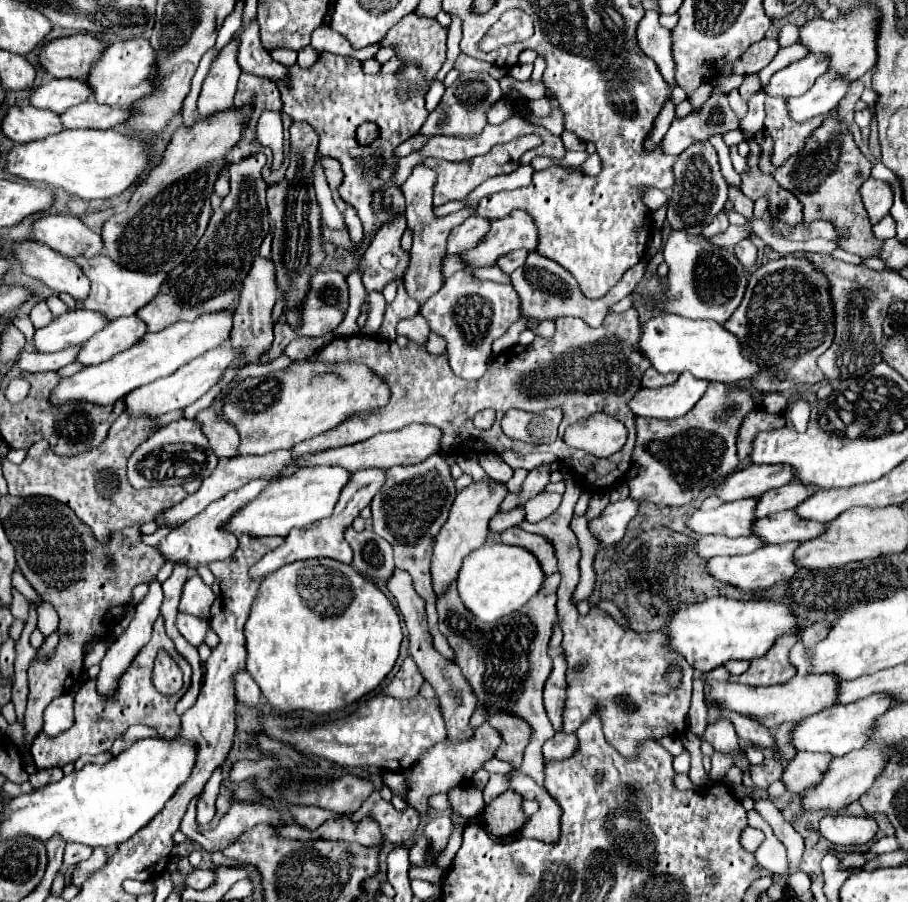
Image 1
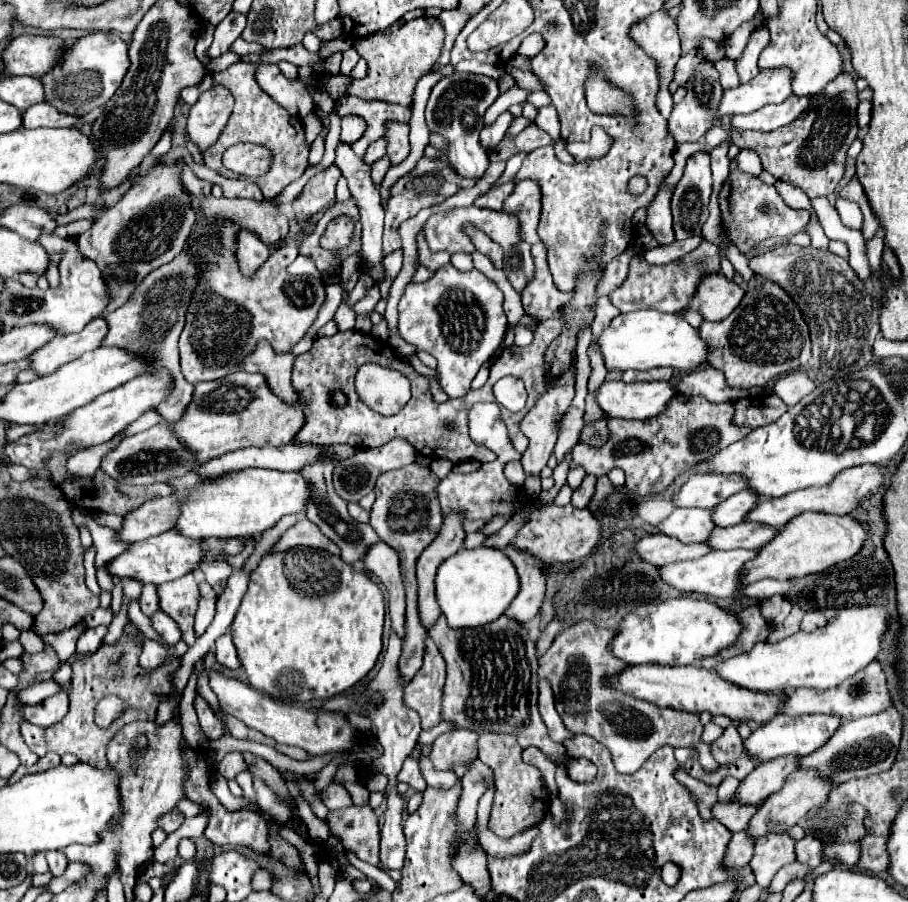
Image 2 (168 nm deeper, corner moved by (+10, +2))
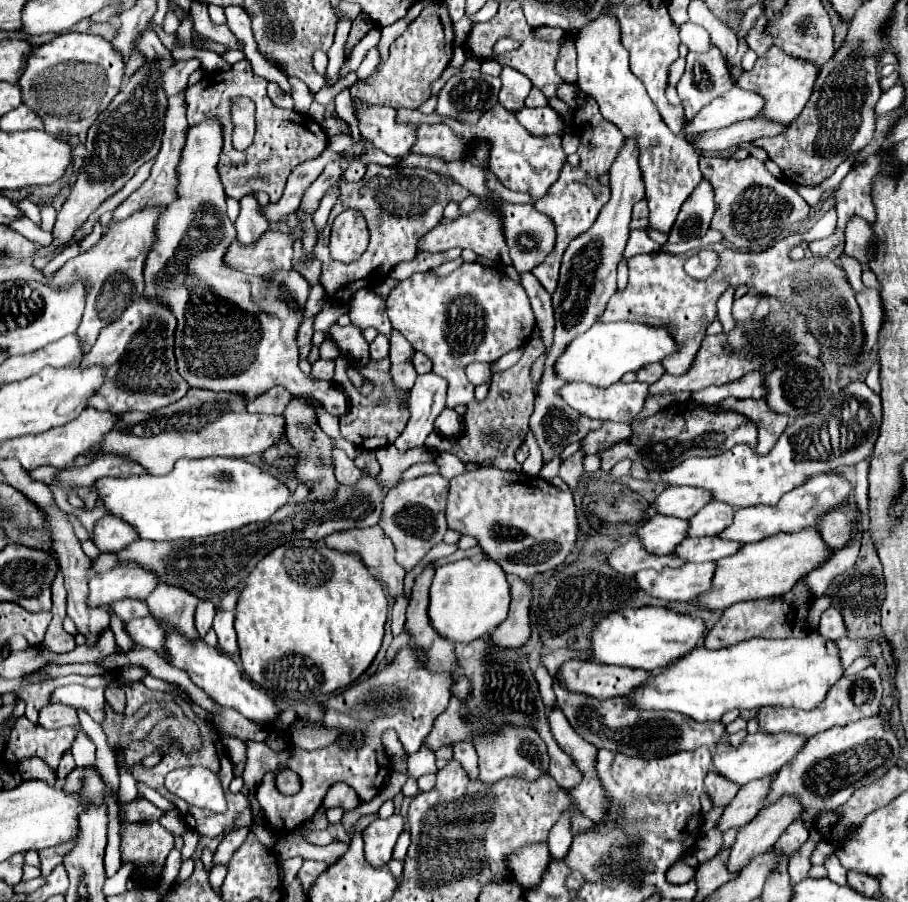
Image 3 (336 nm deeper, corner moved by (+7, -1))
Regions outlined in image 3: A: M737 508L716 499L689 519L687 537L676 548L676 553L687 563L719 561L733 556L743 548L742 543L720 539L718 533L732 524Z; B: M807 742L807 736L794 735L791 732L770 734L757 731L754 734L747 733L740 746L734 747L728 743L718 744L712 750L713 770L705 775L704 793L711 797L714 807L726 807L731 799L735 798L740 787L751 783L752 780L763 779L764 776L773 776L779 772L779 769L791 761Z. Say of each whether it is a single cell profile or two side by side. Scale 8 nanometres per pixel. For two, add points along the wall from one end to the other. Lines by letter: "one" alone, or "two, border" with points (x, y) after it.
A: two, border (717, 535), (702, 535), (688, 537)
B: two, border (713, 770), (727, 779), (740, 786)

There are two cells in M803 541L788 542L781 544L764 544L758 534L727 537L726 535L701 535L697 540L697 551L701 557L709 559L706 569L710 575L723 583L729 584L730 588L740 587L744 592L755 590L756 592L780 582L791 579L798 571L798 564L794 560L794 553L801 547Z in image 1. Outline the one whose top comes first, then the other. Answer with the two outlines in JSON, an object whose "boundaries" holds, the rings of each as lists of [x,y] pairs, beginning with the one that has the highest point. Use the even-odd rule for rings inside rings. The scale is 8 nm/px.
{"boundaries":[[[[758,534],[727,537],[726,535],[701,535],[697,540],[697,551],[705,559],[717,556],[739,556],[749,554],[765,547]]],[[[803,541],[765,544],[765,547],[749,554],[717,556],[709,559],[706,569],[716,579],[729,584],[730,588],[736,585],[740,589],[745,589],[744,592],[748,592],[749,590],[755,590],[757,592],[780,582],[785,582],[787,579],[791,579],[791,576],[794,576],[794,573],[799,569],[796,560],[794,560],[794,553],[802,544]]]]}

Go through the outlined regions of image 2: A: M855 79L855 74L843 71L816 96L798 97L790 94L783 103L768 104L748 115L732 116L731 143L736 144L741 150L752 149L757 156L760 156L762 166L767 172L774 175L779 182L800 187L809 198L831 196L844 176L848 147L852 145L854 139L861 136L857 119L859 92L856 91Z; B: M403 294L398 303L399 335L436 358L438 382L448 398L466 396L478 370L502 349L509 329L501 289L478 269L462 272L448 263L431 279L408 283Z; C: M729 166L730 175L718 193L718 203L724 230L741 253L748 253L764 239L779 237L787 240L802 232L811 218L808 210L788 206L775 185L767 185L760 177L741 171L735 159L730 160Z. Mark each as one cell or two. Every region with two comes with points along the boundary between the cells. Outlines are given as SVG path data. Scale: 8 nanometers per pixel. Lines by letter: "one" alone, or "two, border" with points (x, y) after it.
A: two, border (811, 97), (807, 108), (790, 124), (780, 126), (771, 131), (739, 129), (732, 132)
B: one
C: one

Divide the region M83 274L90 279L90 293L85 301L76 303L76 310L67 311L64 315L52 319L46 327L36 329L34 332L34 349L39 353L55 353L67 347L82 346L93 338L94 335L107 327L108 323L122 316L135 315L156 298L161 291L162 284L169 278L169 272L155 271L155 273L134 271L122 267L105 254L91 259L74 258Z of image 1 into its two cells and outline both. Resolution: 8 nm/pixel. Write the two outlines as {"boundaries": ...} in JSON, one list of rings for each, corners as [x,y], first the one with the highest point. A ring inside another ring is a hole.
{"boundaries":[[[[105,254],[98,255],[91,259],[74,258],[83,274],[90,279],[90,293],[85,301],[77,302],[76,308],[88,309],[89,311],[101,311],[105,313],[110,322],[122,316],[135,315],[142,307],[145,307],[156,298],[161,291],[162,284],[169,278],[169,272],[155,271],[155,273],[134,271],[122,267]]],[[[76,308],[52,319],[46,327],[34,332],[34,349],[39,353],[55,353],[67,347],[82,346],[107,327],[110,321],[101,311]]]]}

